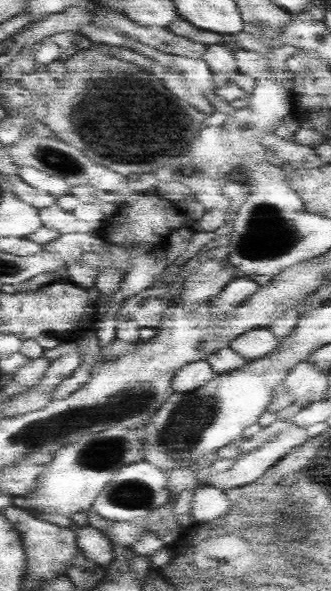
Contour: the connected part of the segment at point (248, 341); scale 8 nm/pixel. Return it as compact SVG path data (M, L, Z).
M254 328L230 341L230 348L247 360L261 359L273 353L280 345L280 338L269 328Z

